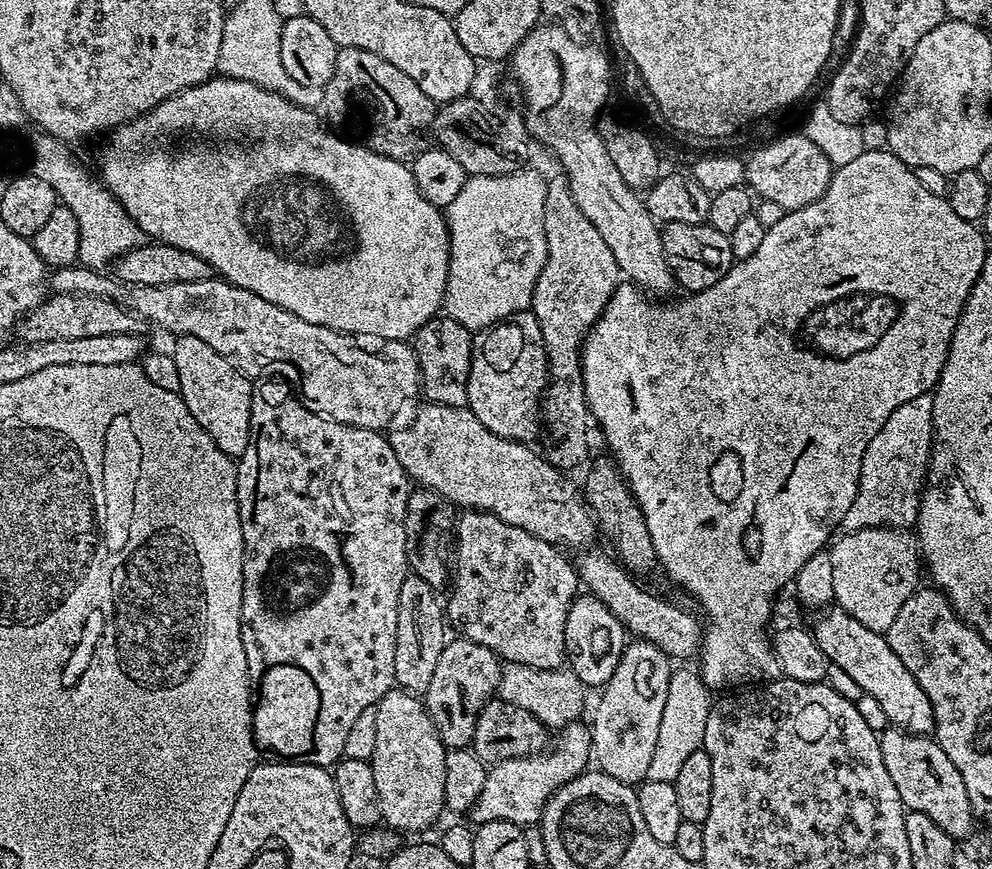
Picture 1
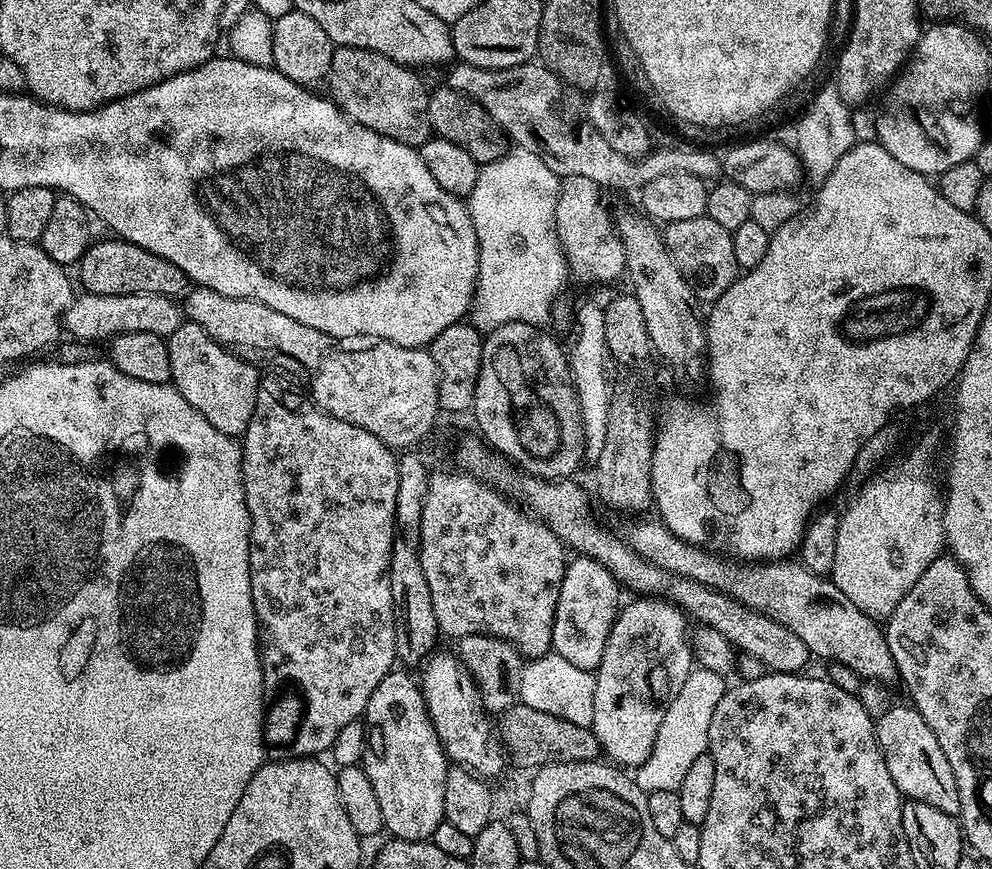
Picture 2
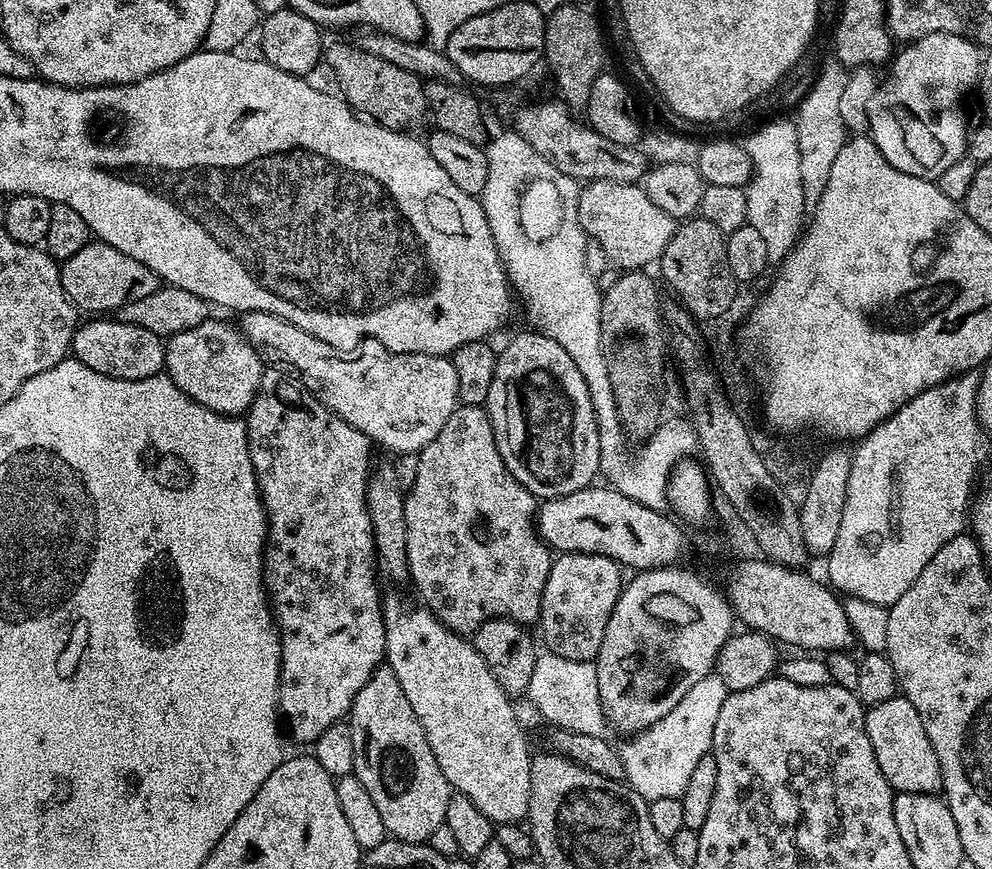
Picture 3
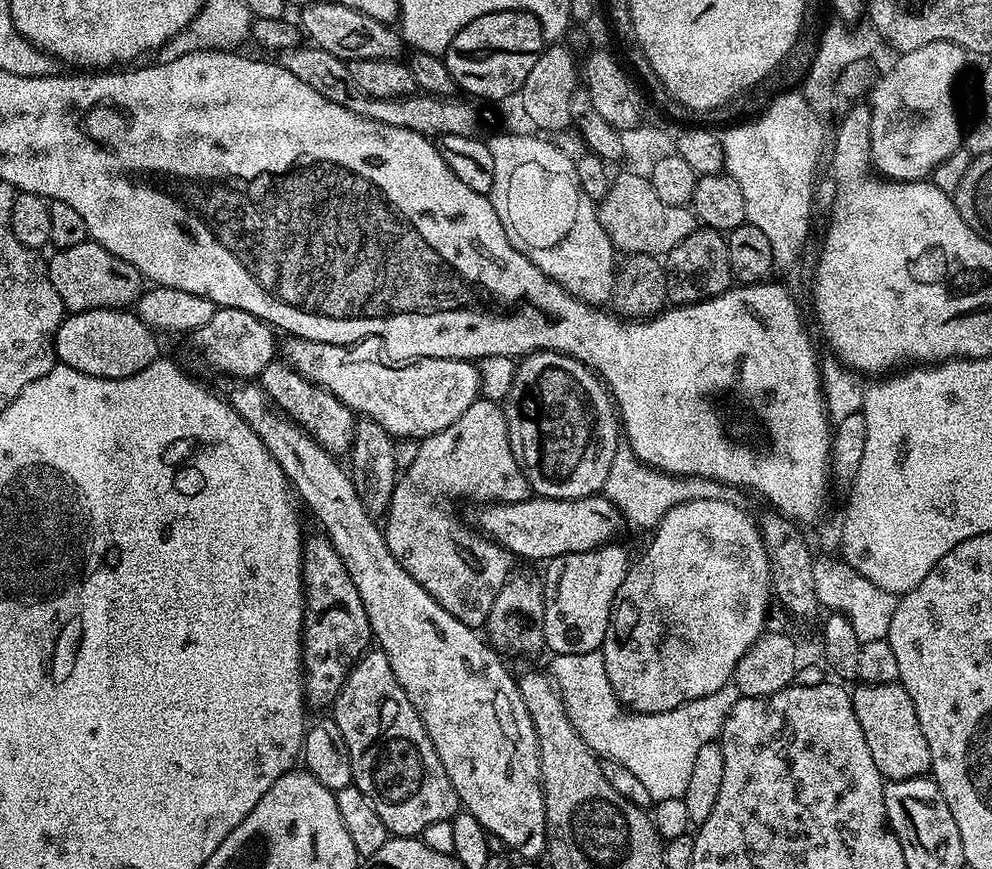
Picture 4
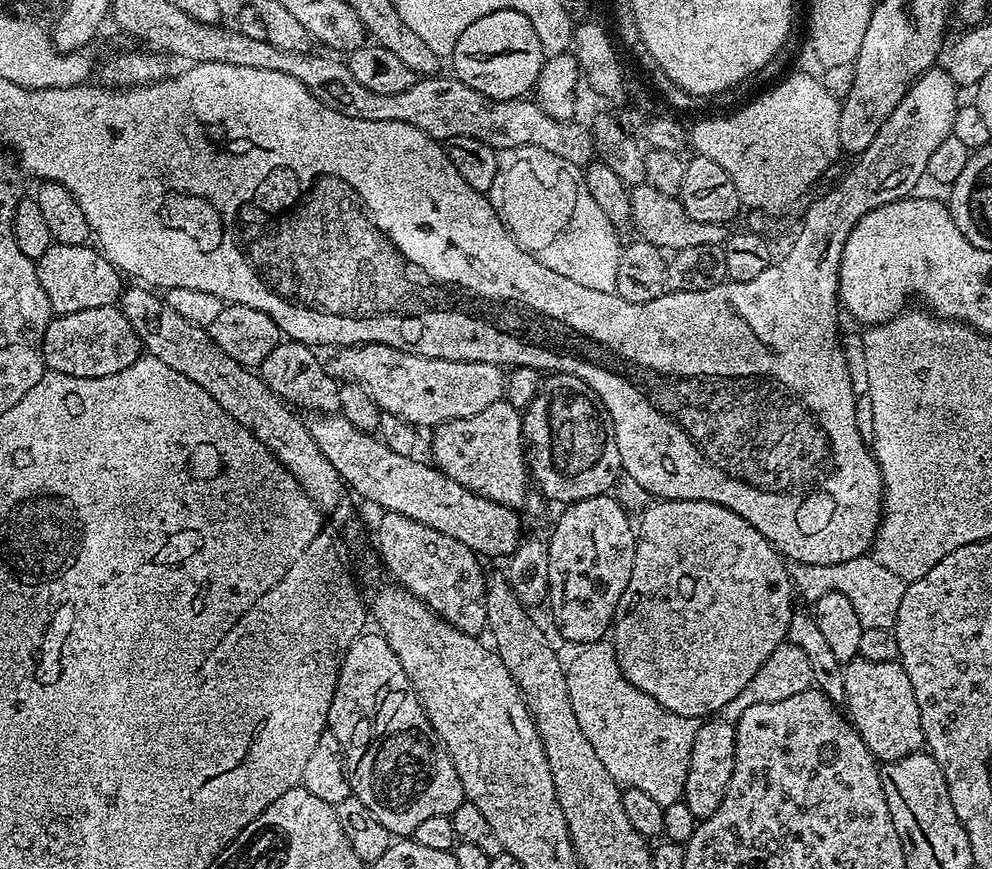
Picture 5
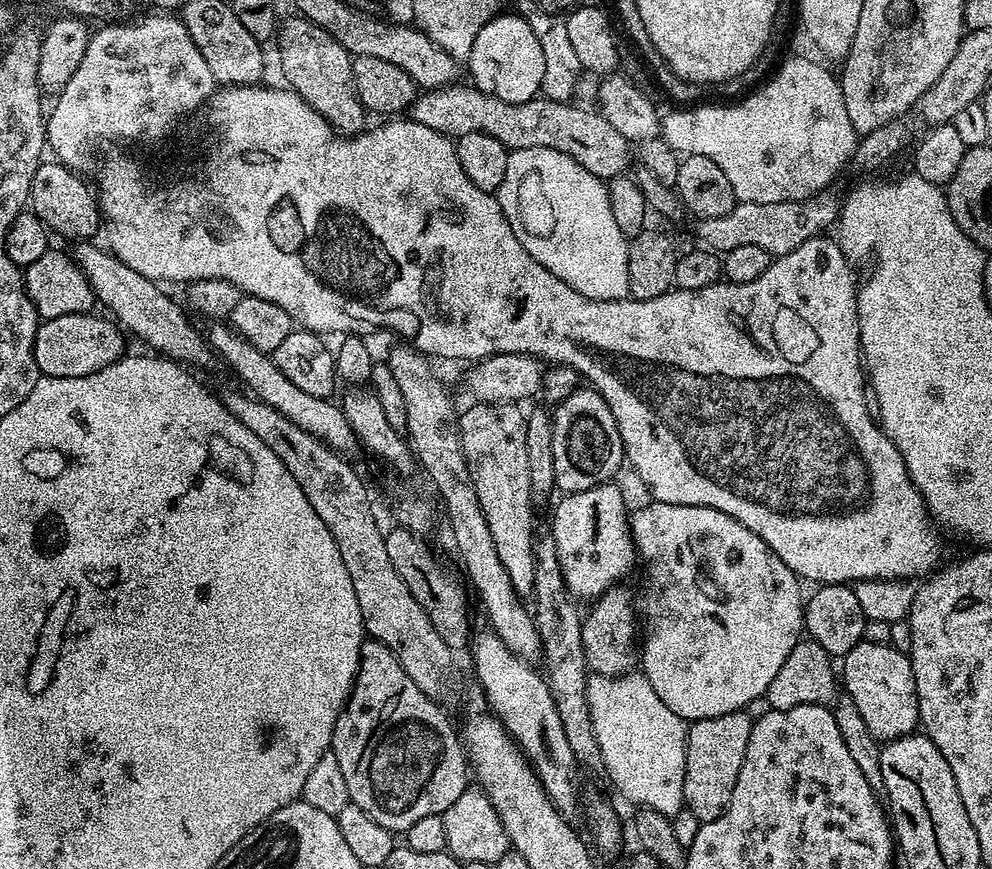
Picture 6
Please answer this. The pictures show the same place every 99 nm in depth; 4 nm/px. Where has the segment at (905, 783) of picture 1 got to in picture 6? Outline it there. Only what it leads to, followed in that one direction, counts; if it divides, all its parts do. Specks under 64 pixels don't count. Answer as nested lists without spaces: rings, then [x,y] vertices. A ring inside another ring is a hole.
[[[861,640],[854,650],[850,650],[842,657],[842,688],[846,695],[858,706],[858,714],[862,714],[862,722],[870,726],[870,734],[874,734],[881,742],[897,740],[903,736],[911,736],[917,731],[920,723],[918,710],[918,690],[914,682],[912,657],[907,651],[899,652],[892,644],[879,644]]]

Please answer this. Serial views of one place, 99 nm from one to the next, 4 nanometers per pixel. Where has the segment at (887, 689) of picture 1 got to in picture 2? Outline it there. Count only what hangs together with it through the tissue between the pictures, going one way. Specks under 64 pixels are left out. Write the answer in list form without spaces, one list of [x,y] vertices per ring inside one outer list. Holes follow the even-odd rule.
[[[648,518],[637,519],[640,520],[637,524],[629,526],[626,543],[646,562],[682,578],[690,578],[715,592],[722,592],[766,618],[782,622],[786,630],[794,630],[794,634],[806,642],[813,657],[821,656],[824,662],[850,666],[861,681],[892,682],[897,679],[896,663],[890,654],[885,629],[862,614],[862,610],[858,610],[858,606],[854,606],[854,602],[850,602],[850,598],[846,598],[846,594],[842,594],[828,576],[818,576],[803,564],[788,558],[771,562],[741,562],[725,558],[696,544],[687,544],[658,518],[644,519]]]

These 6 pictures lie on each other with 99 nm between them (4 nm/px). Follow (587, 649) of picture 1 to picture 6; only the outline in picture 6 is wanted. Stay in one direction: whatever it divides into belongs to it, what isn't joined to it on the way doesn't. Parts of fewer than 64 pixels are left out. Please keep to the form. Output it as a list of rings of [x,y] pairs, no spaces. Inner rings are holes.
[[[616,482],[599,484],[590,490],[581,492],[569,492],[555,501],[556,509],[552,512],[552,525],[550,531],[556,549],[558,550],[558,562],[562,566],[562,578],[566,582],[568,592],[577,601],[591,602],[597,600],[603,592],[617,587],[620,580],[632,568],[632,563],[637,563],[638,553],[635,544],[632,543],[632,530],[630,527],[629,509],[624,509],[624,496]]]

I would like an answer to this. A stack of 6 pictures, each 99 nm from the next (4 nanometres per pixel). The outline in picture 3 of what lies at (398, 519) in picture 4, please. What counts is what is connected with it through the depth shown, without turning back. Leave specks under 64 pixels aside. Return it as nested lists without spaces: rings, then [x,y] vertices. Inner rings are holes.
[[[460,404],[434,442],[418,453],[418,474],[404,497],[408,573],[428,611],[446,627],[471,634],[484,620],[507,618],[532,626],[540,619],[542,590],[550,578],[551,548],[536,530],[537,497],[513,478],[498,454],[487,411],[479,404]]]

